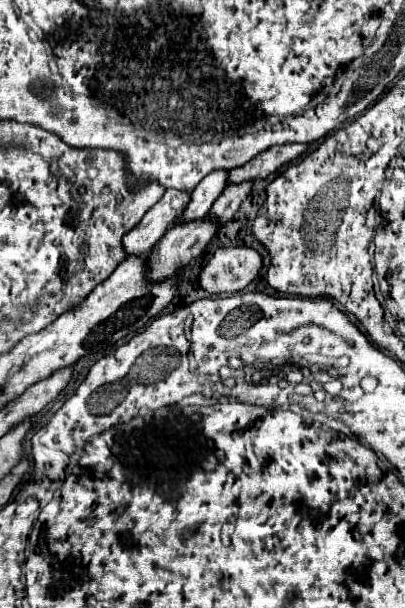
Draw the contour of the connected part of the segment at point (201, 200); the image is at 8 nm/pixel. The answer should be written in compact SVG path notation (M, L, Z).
M216 170L216 172L210 172L210 176L206 176L196 188L194 188L194 196L192 196L192 200L190 200L190 204L188 204L188 208L184 210L184 214L182 214L182 218L178 220L178 222L182 222L182 220L196 220L196 218L202 218L202 216L206 216L208 212L210 212L210 206L216 202L216 198L222 194L222 190L226 188L226 184L228 184L228 170Z

